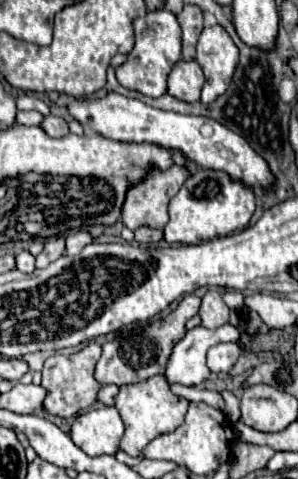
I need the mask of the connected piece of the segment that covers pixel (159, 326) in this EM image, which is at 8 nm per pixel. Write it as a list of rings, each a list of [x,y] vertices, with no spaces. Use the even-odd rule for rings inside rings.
[[[188,294],[182,298],[182,302],[162,320],[150,322],[150,324],[140,324],[140,326],[130,326],[128,332],[126,328],[120,330],[112,340],[102,344],[102,356],[96,364],[96,372],[94,378],[106,386],[106,384],[116,384],[116,386],[124,386],[124,384],[136,384],[136,382],[144,382],[156,374],[164,374],[166,370],[166,362],[170,358],[170,352],[174,348],[174,344],[178,340],[184,338],[186,334],[186,320],[190,320],[194,314],[198,314],[202,298]]]

